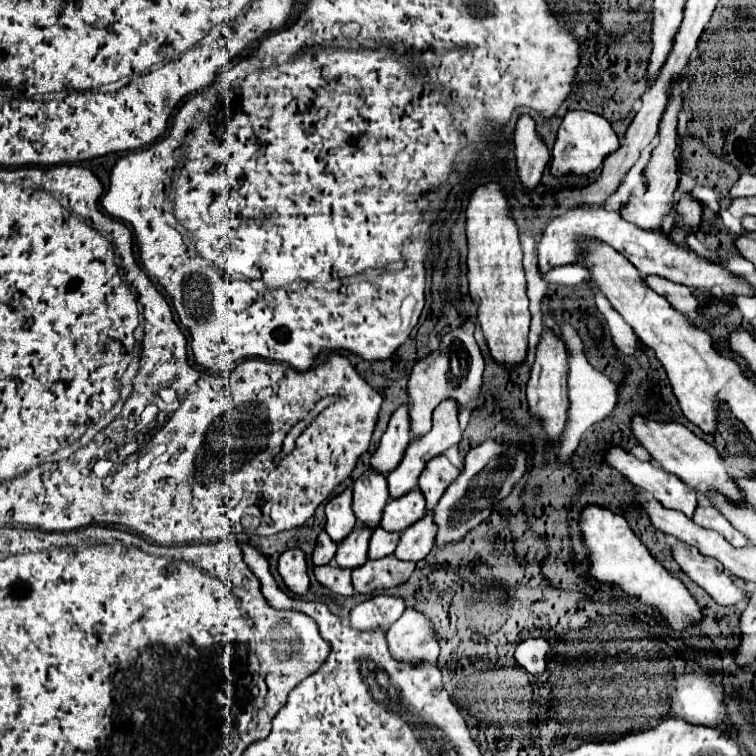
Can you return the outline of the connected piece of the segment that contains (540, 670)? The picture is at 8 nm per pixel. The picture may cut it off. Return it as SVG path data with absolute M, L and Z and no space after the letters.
M526 638L516 646L516 662L528 670L532 676L540 678L548 670L548 654L552 652L552 644L546 638Z

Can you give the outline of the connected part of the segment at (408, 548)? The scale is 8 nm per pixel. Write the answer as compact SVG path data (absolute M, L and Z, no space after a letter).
M428 512L424 516L424 520L414 522L412 526L408 526L398 542L398 548L394 550L394 554L400 560L412 560L418 562L422 558L426 558L426 554L434 548L436 542L436 522L432 512Z

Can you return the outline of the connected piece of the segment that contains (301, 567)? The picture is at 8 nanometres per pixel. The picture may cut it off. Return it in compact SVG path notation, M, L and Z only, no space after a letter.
M290 548L280 554L278 560L278 572L284 578L284 584L294 594L306 594L310 586L308 578L308 566L306 566L306 552L300 548Z

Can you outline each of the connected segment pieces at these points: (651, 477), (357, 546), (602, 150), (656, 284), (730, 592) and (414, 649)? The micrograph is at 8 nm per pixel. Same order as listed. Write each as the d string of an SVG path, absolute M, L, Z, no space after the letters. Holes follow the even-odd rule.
M610 446L606 452L604 452L604 462L618 470L622 476L626 476L634 486L640 486L642 490L646 490L652 498L656 498L664 508L672 508L672 510L680 510L684 512L688 518L692 518L694 514L694 508L696 508L696 496L694 492L678 478L678 476L672 476L668 472L664 472L662 468L658 468L656 460L648 460L648 462L642 462L638 460L632 452L624 450L622 446Z
M354 526L354 530L338 544L338 552L336 552L336 564L340 568L358 568L360 564L364 564L368 560L368 542L372 536L372 528L370 526Z
M570 110L560 128L558 128L557 138L552 148L552 162L550 162L550 170L552 174L556 176L562 176L562 174L588 174L596 168L602 166L604 158L608 154L612 154L616 148L618 148L618 136L616 132L612 130L612 124L600 116L600 114L594 114L594 112L588 112L588 110ZM572 144L572 150L568 156L564 156L564 146Z
M648 276L645 282L654 292L658 292L660 296L664 296L668 300L668 304L672 304L672 308L676 308L688 320L696 320L700 302L692 296L692 292L690 292L688 286L672 282L672 280L658 278L658 276Z
M676 540L672 544L672 558L718 604L736 606L748 602L746 592L734 586L730 574L722 568L722 564L710 556L704 556L698 548L692 548L688 544L682 544L682 540Z
M414 606L406 608L406 612L390 626L386 640L396 660L410 664L424 660L436 664L440 644L434 634L434 624L424 612L416 610Z

